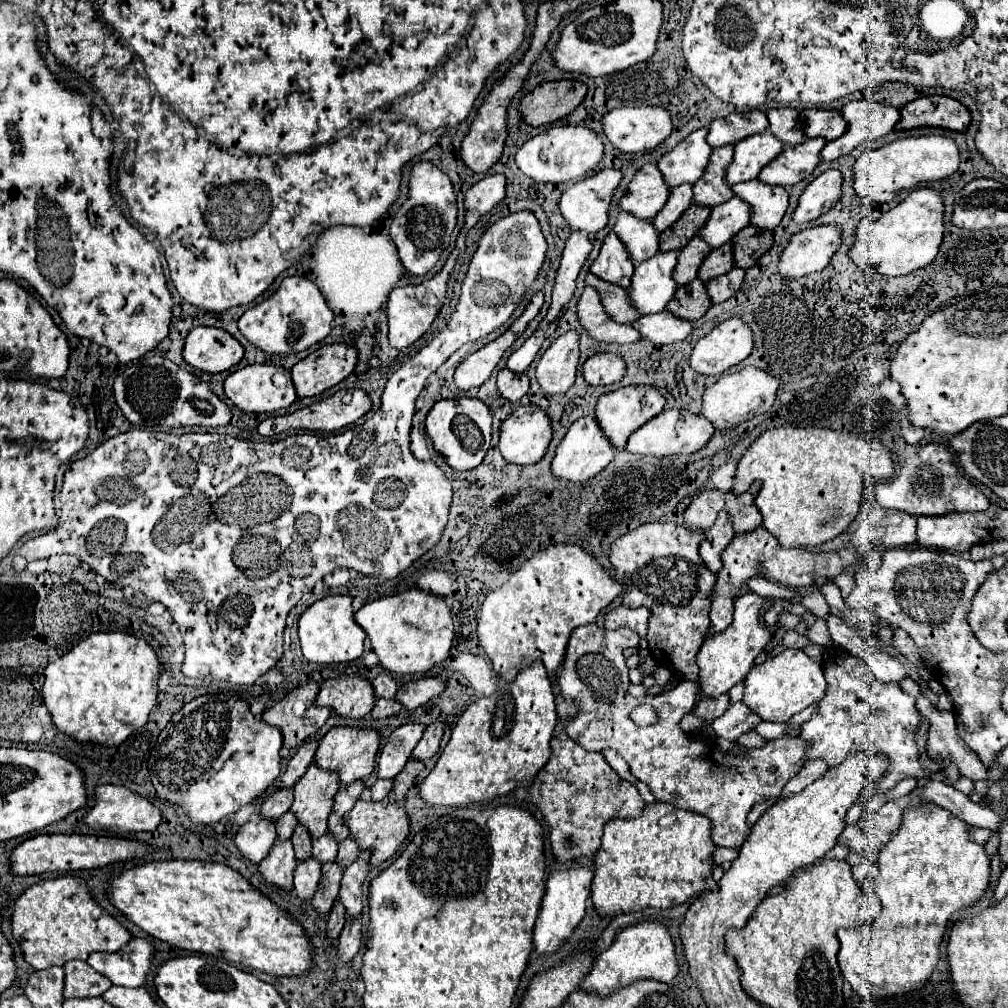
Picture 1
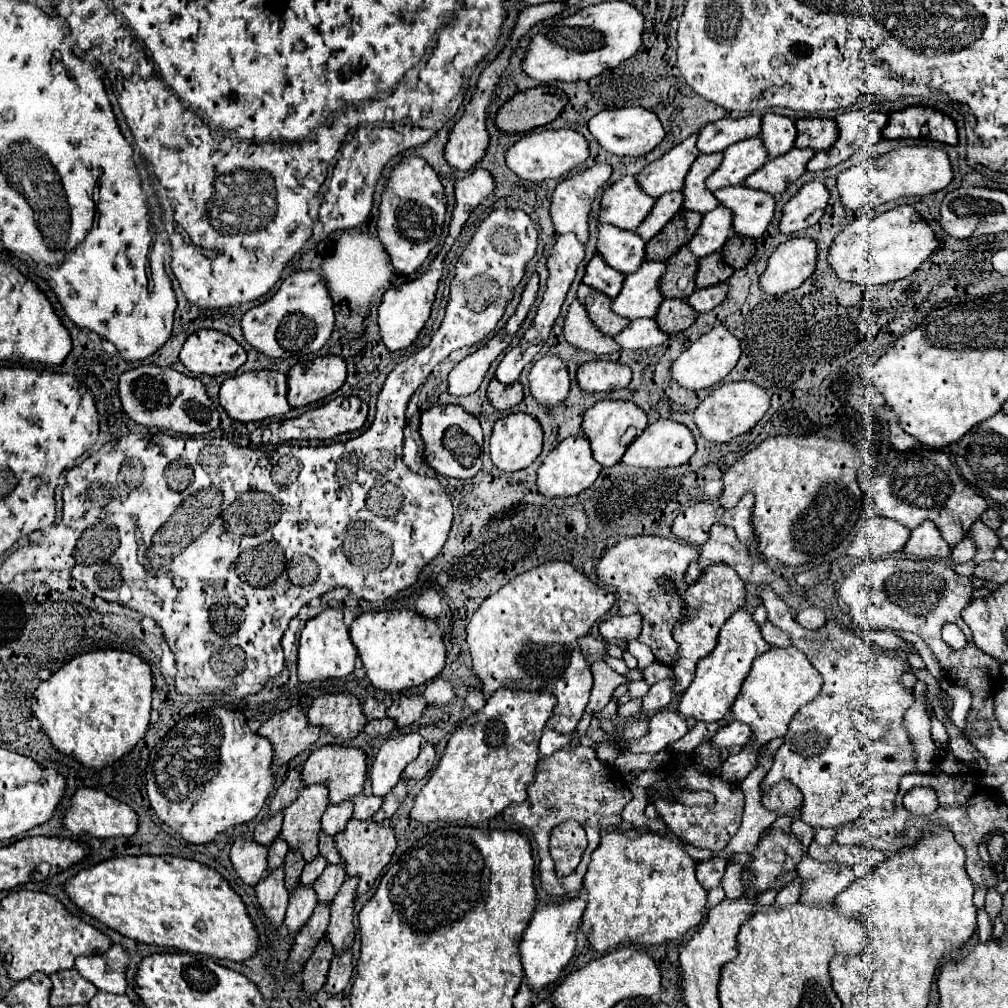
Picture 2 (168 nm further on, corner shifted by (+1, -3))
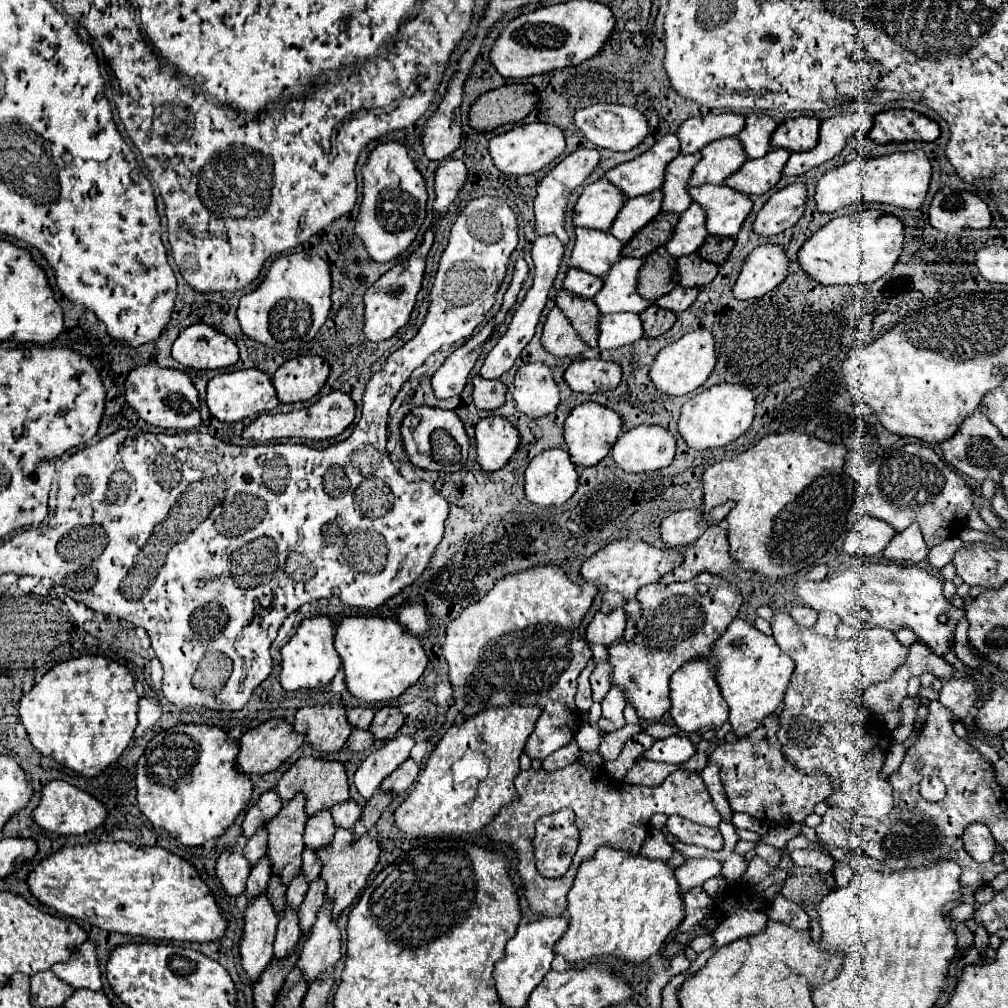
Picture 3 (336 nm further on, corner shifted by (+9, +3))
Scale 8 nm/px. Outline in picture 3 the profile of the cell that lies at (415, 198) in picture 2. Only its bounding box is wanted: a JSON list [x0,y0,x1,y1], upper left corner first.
[355,142,427,262]

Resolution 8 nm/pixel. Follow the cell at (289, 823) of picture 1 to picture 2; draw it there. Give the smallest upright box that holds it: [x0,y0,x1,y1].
[269,838,289,870]

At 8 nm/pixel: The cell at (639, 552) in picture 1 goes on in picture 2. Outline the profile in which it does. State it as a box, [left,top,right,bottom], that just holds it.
[597,536,699,664]

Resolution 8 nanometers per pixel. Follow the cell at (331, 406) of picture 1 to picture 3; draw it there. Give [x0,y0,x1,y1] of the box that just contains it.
[241,390,355,442]

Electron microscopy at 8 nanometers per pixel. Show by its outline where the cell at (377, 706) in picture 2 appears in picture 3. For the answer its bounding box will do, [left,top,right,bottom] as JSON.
[347,706,375,728]

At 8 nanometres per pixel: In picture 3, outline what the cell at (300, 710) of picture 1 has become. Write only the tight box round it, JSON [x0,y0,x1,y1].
[237,718,305,774]

